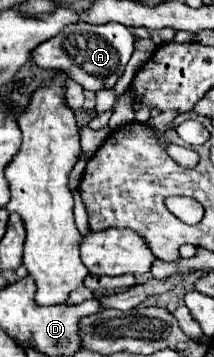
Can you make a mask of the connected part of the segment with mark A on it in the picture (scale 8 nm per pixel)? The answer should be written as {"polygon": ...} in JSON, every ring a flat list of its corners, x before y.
{"polygon":[[77,22,69,24,63,32,53,36,51,40,39,44,31,52,31,62,47,68,47,70,63,70,71,76,71,80,79,82,85,90,99,92,113,88,115,82,123,76,123,70,133,54,135,38,123,24,107,22,107,24,87,24]]}

